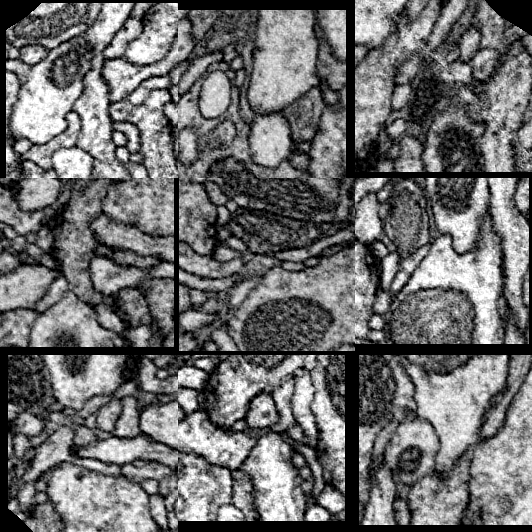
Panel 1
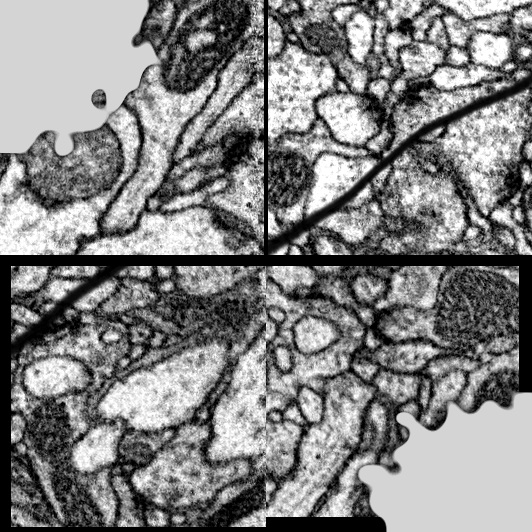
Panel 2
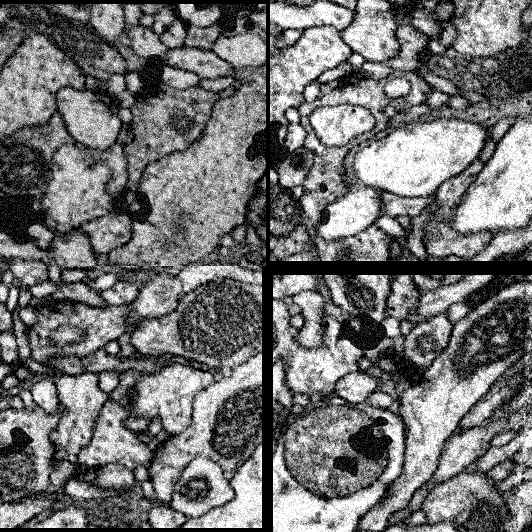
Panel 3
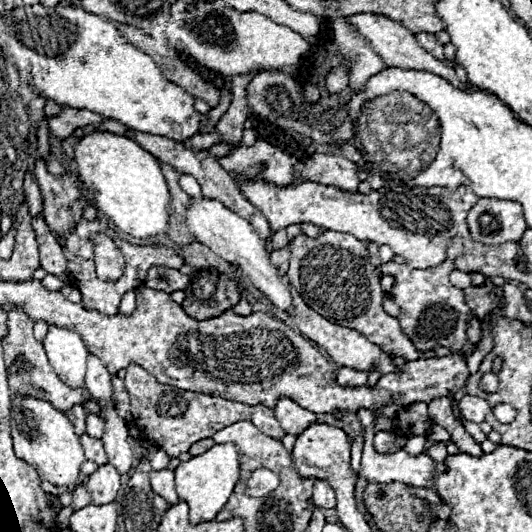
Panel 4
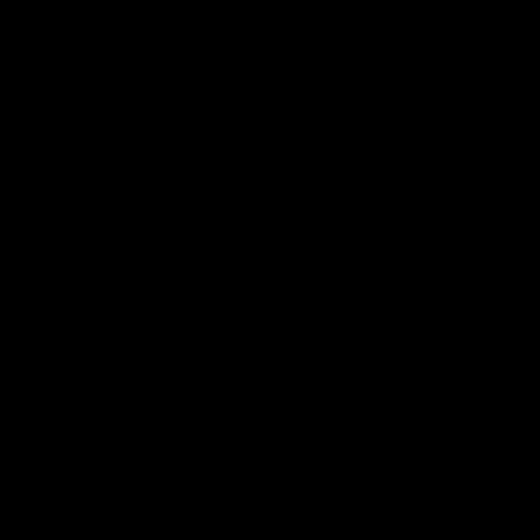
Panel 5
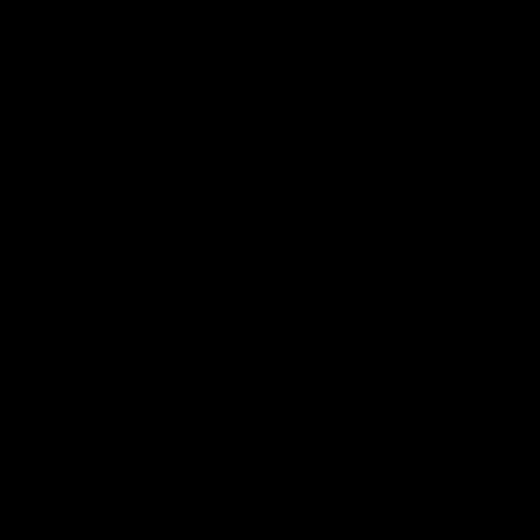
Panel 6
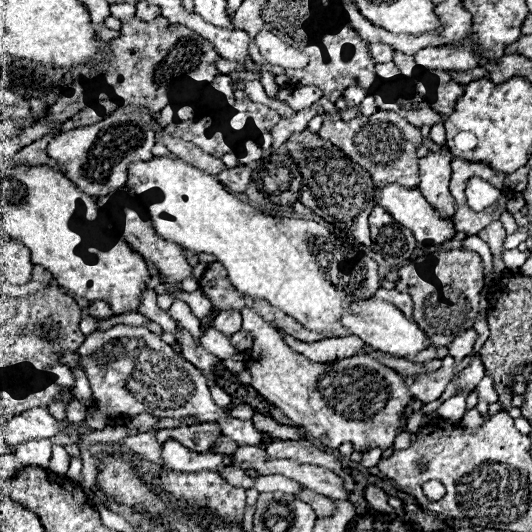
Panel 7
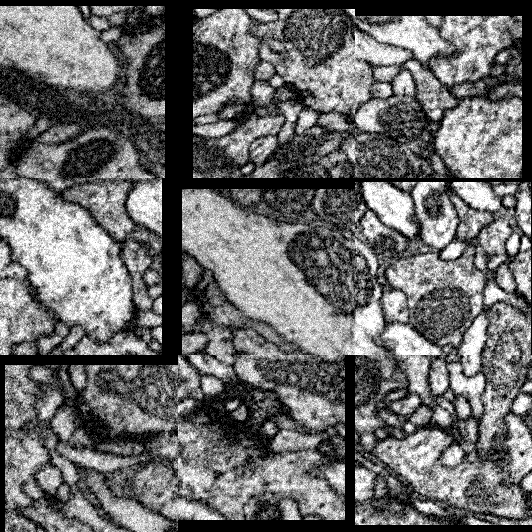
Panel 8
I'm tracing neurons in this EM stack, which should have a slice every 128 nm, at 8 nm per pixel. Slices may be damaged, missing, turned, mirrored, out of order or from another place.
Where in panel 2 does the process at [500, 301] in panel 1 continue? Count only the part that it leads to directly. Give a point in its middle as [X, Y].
[20, 241]

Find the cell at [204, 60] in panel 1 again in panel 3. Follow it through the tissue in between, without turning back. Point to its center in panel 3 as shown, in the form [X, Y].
[436, 100]

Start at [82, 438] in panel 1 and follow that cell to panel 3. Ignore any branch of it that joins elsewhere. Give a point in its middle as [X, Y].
[29, 269]

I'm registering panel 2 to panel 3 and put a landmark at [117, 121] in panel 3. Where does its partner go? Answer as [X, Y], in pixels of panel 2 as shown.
[381, 126]

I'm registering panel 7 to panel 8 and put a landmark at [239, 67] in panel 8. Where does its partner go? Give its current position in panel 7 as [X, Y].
[223, 59]

